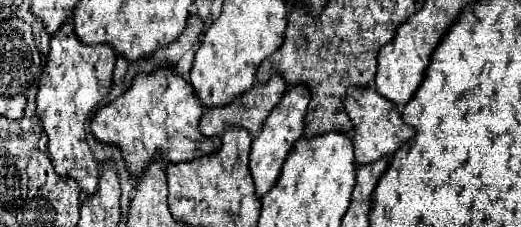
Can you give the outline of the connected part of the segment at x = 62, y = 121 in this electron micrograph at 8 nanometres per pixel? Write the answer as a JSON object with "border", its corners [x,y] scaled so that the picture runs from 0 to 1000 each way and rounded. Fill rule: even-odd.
{"border":[[[123,101],[96,172],[96,242],[69,410],[69,507],[92,595],[92,674],[104,753],[119,780],[150,797],[161,859],[188,833],[188,718],[165,639],[165,533],[173,489],[207,419],[215,383],[219,278],[223,233],[211,198],[165,198],[142,154],[138,101]]]}

